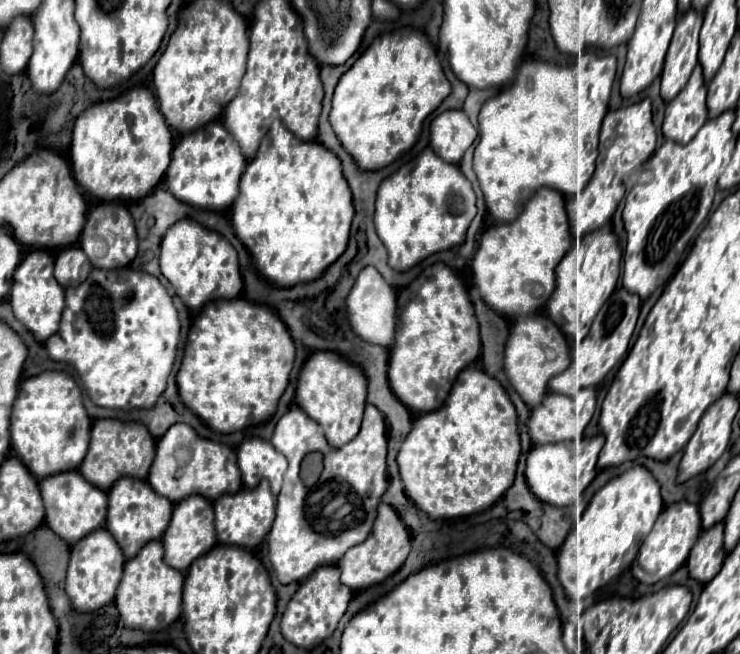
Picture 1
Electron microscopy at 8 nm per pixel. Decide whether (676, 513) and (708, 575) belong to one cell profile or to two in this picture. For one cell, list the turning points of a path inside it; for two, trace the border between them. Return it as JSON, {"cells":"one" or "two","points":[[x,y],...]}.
{"cells":"two","points":[[686,565],[689,554],[692,552],[693,546],[697,543],[697,540],[699,539],[702,530]]}

